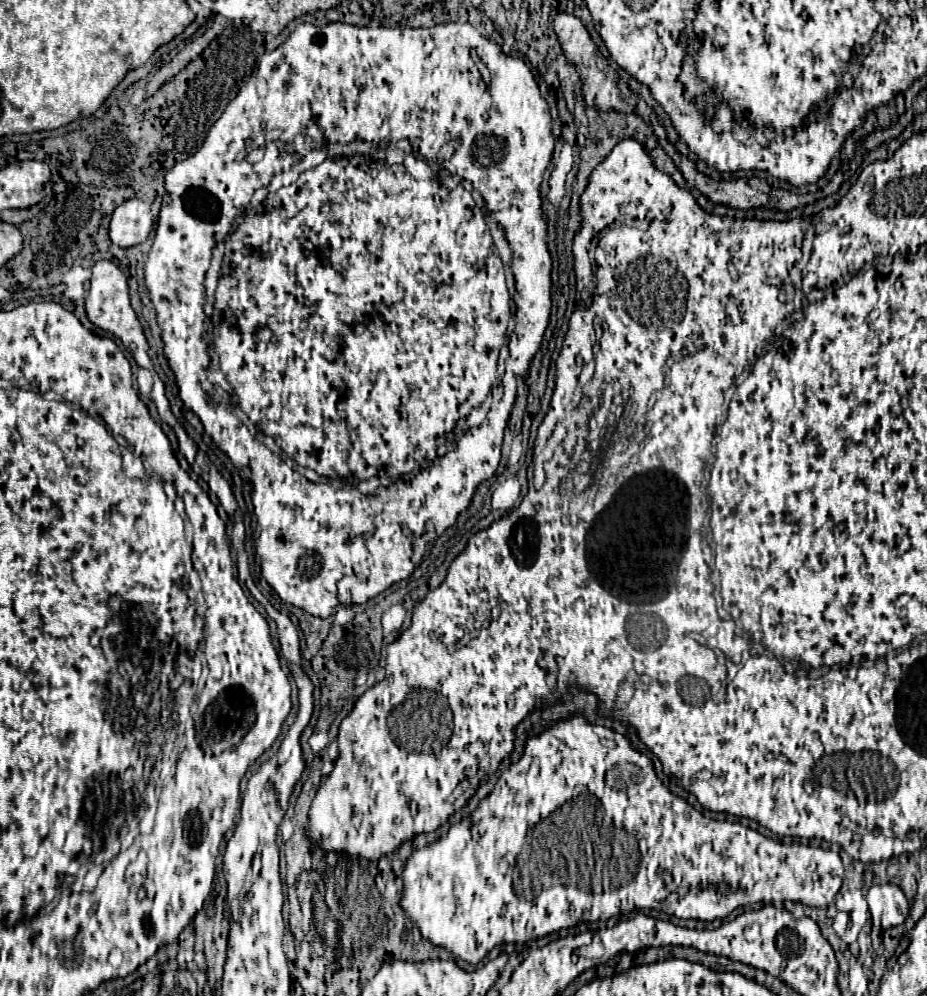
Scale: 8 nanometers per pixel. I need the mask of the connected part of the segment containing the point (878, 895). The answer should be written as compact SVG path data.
M872 885L866 893L870 915L876 927L890 929L902 925L908 917L910 903L898 885Z

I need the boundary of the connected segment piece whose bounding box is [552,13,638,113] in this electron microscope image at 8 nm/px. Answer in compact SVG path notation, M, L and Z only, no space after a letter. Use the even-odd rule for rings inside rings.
M558 13L552 21L554 25L554 33L562 45L564 57L570 65L576 67L576 73L580 75L582 81L582 93L584 93L584 101L590 107L590 101L596 105L596 109L600 111L624 111L624 113L634 113L636 105L638 105L638 95L630 91L630 87L620 79L620 75L616 73L616 69L612 67L598 67L598 47L594 45L594 41L590 39L586 27L582 25L582 21L570 13Z

